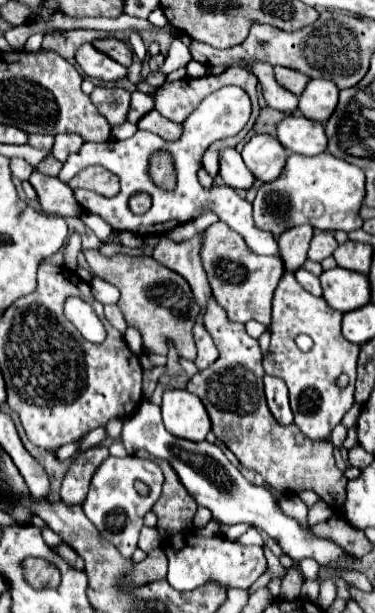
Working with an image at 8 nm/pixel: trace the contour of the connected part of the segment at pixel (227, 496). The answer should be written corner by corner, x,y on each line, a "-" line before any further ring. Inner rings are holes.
150,400
140,402
140,406
134,410
134,414
124,422
122,442
128,450
128,454
134,454
138,450
146,450
154,458
166,460
174,468
174,472
178,474
184,488
196,500
196,504
208,508
212,512
214,520
218,520
220,524
230,526
230,524
246,522
254,528
260,528
280,544
284,554
288,554
294,560
302,560
302,558
310,556
320,566
332,566
332,564
338,564
340,560
350,558
332,540
316,538
310,530
304,530
296,520
288,518
280,510
278,500
274,498
274,494
268,488
248,484
248,480
238,472
236,466
232,466
232,462
224,456
224,452
216,444
210,444
206,440
192,442
192,440
182,440
182,438
172,436
164,428
158,404
154,404

